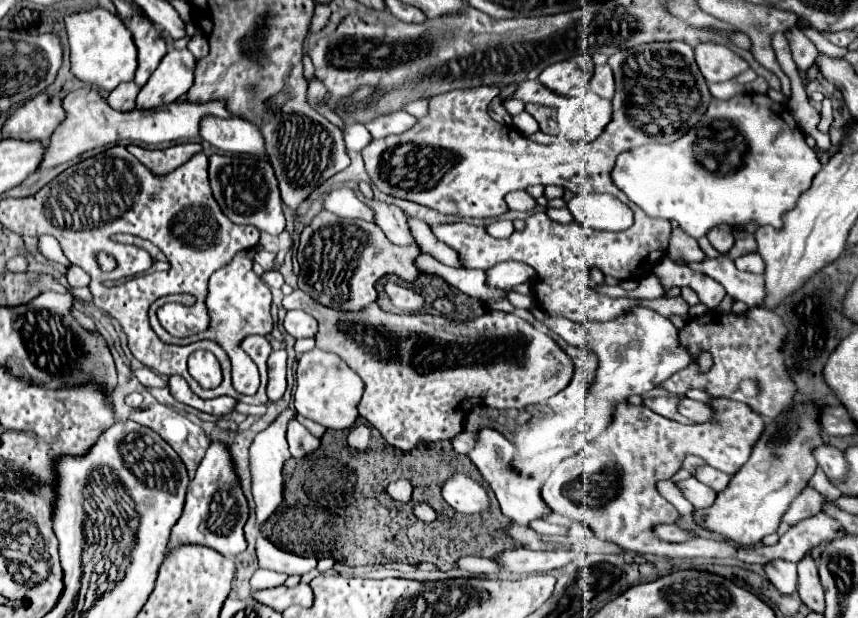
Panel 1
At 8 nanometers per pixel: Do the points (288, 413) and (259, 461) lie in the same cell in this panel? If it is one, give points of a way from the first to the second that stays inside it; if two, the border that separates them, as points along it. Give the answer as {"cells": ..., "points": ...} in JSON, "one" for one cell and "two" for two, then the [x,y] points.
{"cells":"one","points":[[270,437]]}

